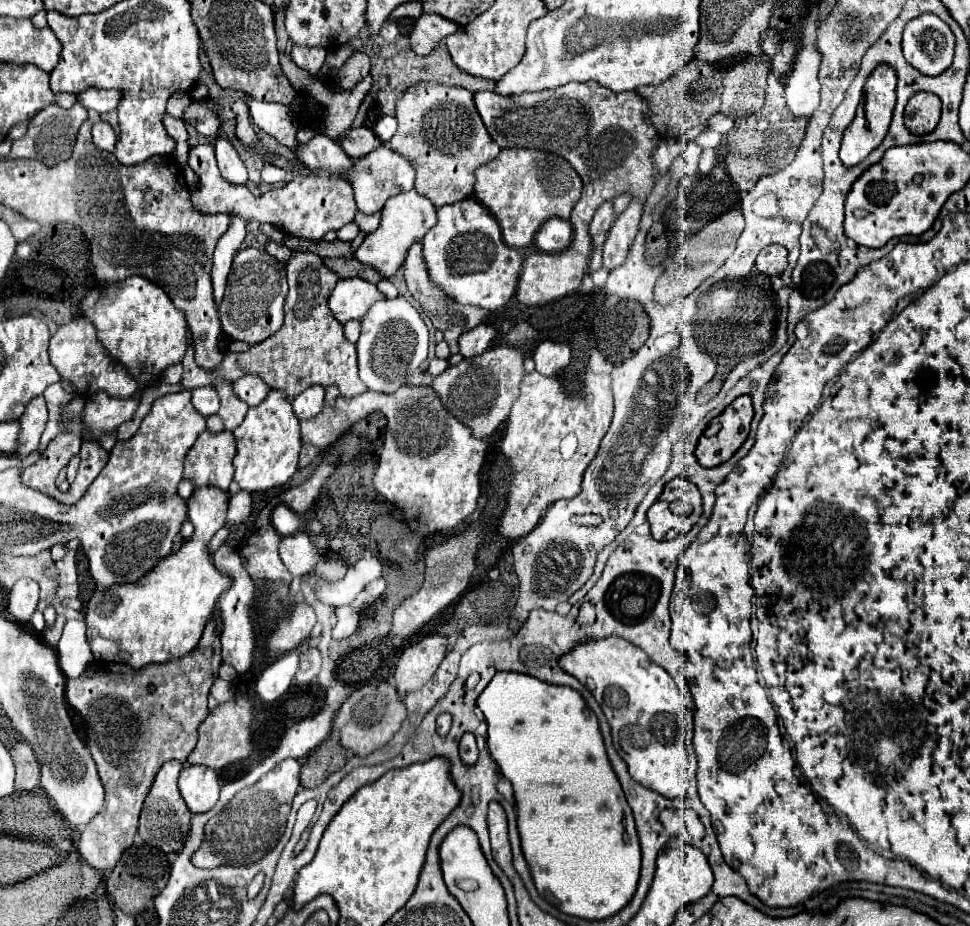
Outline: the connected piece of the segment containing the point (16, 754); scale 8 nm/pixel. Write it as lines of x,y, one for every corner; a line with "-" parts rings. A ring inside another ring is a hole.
14,742
12,760
16,764
16,790
28,792
40,784
40,764
26,742

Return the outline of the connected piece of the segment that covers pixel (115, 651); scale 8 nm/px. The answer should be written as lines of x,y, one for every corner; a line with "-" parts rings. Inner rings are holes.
214,486
196,488
188,500
188,518
194,524
192,538
186,544
182,544
178,552
170,554
168,558
162,558
158,566
152,572
148,572
142,580
94,594
86,610
88,642
90,642
94,658
104,658
108,662
126,662
126,664
130,662
130,666
142,668
152,662
158,664
158,662
166,662
172,658
182,658
198,644
202,630
214,612
216,602
226,590
230,590
230,582
232,582
228,574
222,574
216,568
208,552
210,538
214,536
218,528
224,526
224,518
228,512
228,500
230,500
230,494
216,490

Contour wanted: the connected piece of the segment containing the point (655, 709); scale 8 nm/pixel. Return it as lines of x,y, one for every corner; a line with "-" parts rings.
618,636
580,644
578,648
574,648
574,652
566,654
560,664
568,674
586,684
586,688
602,706
604,716
608,718
608,724
612,728
614,748
628,764
630,776
666,798
682,798
688,788
688,740
692,738
692,716
688,716
688,722
682,722
682,718
678,720
678,706
686,706
686,700
680,696
670,674
664,668
652,664
652,660
648,660
648,656
640,648

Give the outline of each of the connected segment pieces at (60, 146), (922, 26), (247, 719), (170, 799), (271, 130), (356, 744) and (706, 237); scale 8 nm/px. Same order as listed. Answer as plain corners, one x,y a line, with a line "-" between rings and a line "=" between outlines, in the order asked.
74,104
70,110
60,108
60,106
48,106
48,108
40,110
30,120
26,134
12,142
12,150
10,150
8,158
34,158
34,160
40,160
48,166
54,166
62,160
68,160
70,154
72,154
72,146
76,142
78,128
82,126
82,122
86,118
88,118
88,112
80,104
=
922,14
906,24
902,52
916,70
938,76
952,64
954,34
936,14
=
232,698
220,704
216,710
208,714
208,718
200,724
198,730
198,744
188,756
190,764
204,764
210,768
222,768
230,762
242,760
253,751
250,722
252,722
252,702
248,698
=
176,760
166,762
160,768
160,772
156,774
156,780
154,780
146,800
144,800
144,808
142,808
142,814
140,814
140,826
138,826
140,838
146,844
162,850
164,854
180,852
184,848
188,832
190,832
192,812
184,804
184,800
180,796
180,790
178,790
178,772
180,772
180,768
182,768
182,764
178,764
=
252,100
248,102
250,114
254,116
254,124
260,126
264,132
274,136
284,146
296,150
296,130
298,122
290,114
290,108
278,102
260,102
=
380,682
378,686
366,684
354,690
350,698
340,706
340,710
334,716
334,730
340,732
340,742
348,750
352,750
356,756
366,756
386,746
398,732
404,718
406,718
406,706
392,684
388,682
=
730,210
726,214
722,214
720,218
716,218
714,222
710,222
706,228
702,228
698,234
694,234
692,238
688,238
674,254
672,264
664,270
664,274
658,278
656,288
654,288
654,296
658,304
668,304
678,296
688,296
692,294
708,276
712,276
736,250
736,242
744,230
744,214
740,210

